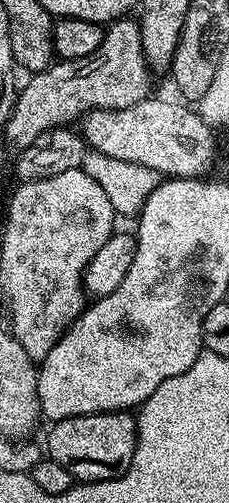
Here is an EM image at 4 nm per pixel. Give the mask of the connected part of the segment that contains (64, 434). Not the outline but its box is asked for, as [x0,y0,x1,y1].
[44,411,138,483]

